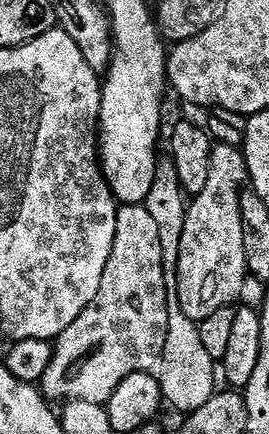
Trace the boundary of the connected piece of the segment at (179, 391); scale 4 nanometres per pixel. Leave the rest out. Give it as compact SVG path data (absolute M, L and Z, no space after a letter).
M169 156L159 157L157 164L154 165L152 190L148 192L144 205L146 211L152 215L152 221L155 222L156 228L160 228L162 267L166 273L166 299L171 311L168 316L168 332L160 355L162 396L169 405L171 402L176 409L193 412L204 404L208 404L210 397L216 393L216 386L214 386L216 360L212 356L208 356L208 352L204 352L204 344L200 344L198 323L194 319L184 316L184 312L178 309L176 276L178 275L178 257L180 256L180 236L184 232L188 202L184 197L180 180L176 176L174 161Z

